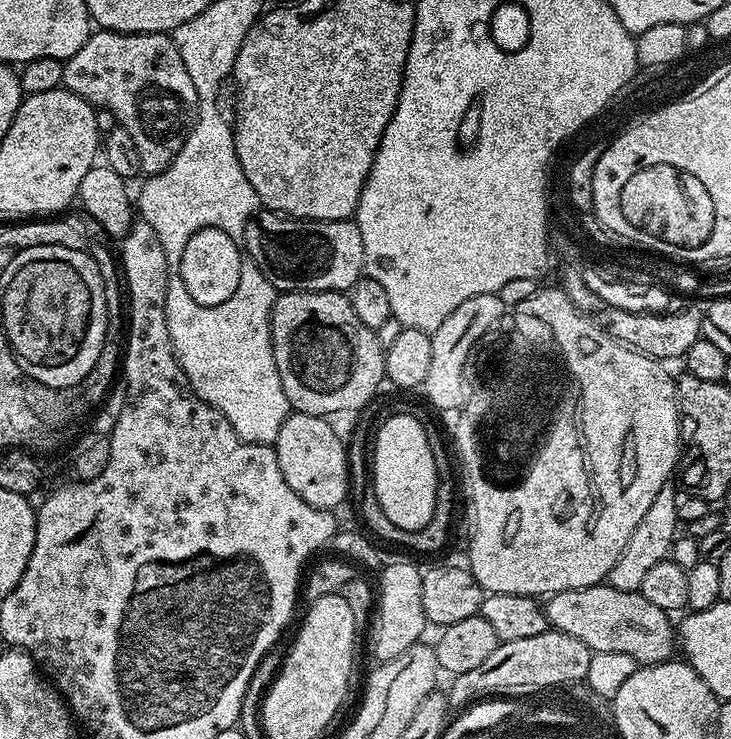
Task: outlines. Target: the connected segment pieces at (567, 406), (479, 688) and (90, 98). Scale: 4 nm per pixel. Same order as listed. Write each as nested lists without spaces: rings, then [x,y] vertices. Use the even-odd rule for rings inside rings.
[[[537,287],[530,298],[518,302],[516,308],[500,304],[500,316],[472,340],[472,348],[464,352],[464,364],[460,364],[460,384],[464,384],[464,400],[460,404],[452,404],[452,420],[456,420],[456,435],[452,437],[454,448],[464,448],[464,456],[520,456],[523,460],[530,456],[540,456],[536,460],[536,468],[532,468],[532,476],[528,476],[528,484],[524,488],[516,488],[516,492],[496,492],[496,488],[488,488],[484,480],[476,480],[476,472],[472,472],[472,504],[476,504],[476,548],[467,545],[467,567],[474,574],[485,593],[501,592],[502,594],[522,594],[523,596],[547,597],[553,592],[589,588],[595,584],[605,583],[614,566],[618,562],[618,554],[626,550],[630,542],[630,534],[634,534],[638,522],[646,518],[646,510],[650,510],[650,502],[658,498],[658,490],[669,483],[668,475],[677,471],[682,460],[682,441],[680,439],[680,410],[676,406],[676,380],[667,372],[661,361],[651,356],[643,356],[633,348],[618,343],[608,335],[599,323],[593,322],[585,313],[579,312],[564,293],[563,287]],[[556,484],[564,484],[556,496]],[[572,514],[599,514],[591,528],[580,528],[572,520]]]
[[[555,630],[534,634],[534,638],[505,640],[475,670],[466,670],[466,674],[451,681],[452,689],[446,692],[449,709],[463,710],[477,701],[501,697],[508,688],[538,686],[555,680],[569,680],[572,684],[584,682],[592,654],[586,642],[578,642],[578,638]]]
[[[96,30],[89,35],[82,50],[74,54],[64,65],[63,87],[78,94],[95,109],[105,108],[114,114],[117,125],[134,138],[138,146],[140,171],[144,174],[161,172],[174,162],[178,150],[188,137],[188,131],[198,119],[198,105],[194,82],[182,66],[182,54],[178,54],[176,43],[166,32],[154,34],[130,34],[129,32],[105,32]]]

